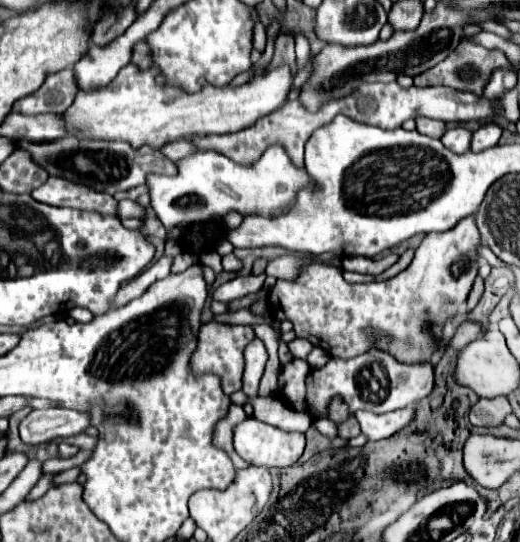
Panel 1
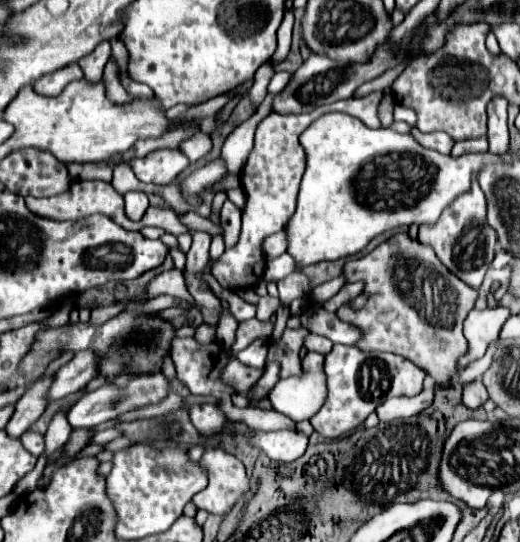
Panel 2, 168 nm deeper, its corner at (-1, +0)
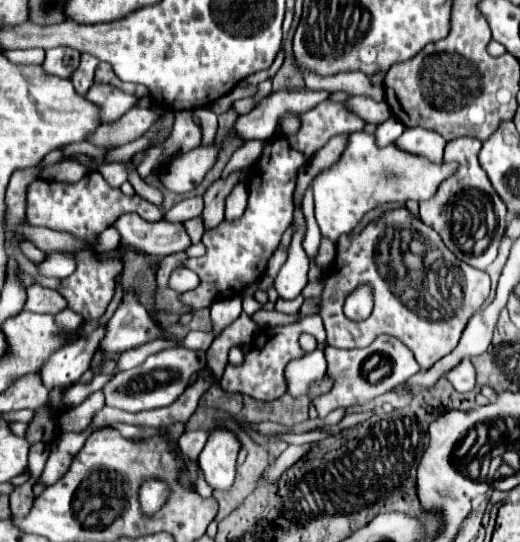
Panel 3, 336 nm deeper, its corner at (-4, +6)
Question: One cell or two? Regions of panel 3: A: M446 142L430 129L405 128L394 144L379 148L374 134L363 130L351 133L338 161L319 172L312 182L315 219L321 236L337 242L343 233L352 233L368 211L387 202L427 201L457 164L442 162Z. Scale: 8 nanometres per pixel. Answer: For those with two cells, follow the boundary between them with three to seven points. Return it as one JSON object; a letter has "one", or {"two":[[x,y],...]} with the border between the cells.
{"A":{"two":[[394,145],[406,152],[423,156],[435,162],[441,162]]}}

